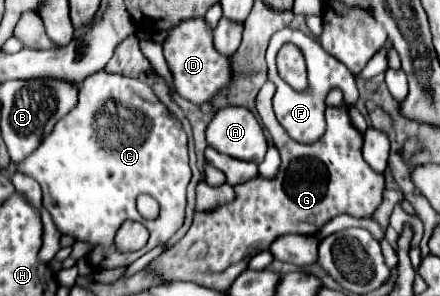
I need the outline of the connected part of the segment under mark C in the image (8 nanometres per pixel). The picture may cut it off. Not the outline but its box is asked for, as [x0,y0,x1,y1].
[17,70,191,270]

